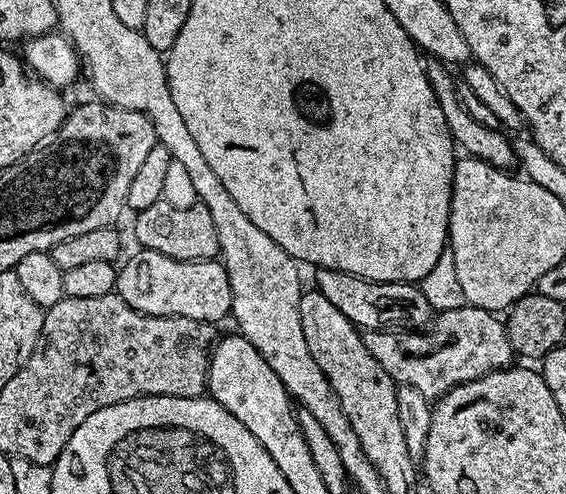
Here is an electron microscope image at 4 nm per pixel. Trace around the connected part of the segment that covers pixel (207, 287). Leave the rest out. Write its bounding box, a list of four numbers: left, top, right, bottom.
[115,248,233,325]

